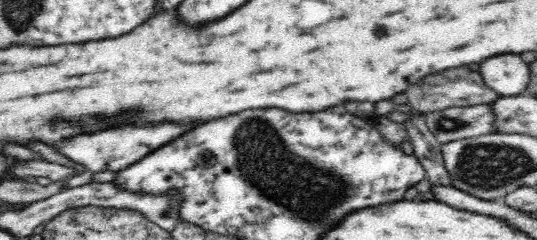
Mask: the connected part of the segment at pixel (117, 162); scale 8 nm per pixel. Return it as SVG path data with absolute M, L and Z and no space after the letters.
M157 123L157 125L125 125L125 127L115 127L107 129L101 133L93 135L77 135L71 139L61 141L55 149L57 153L65 155L67 159L85 165L91 172L99 171L121 171L129 167L132 163L147 157L151 153L159 150L159 147L167 147L167 143L175 141L183 133L195 129L197 123Z

